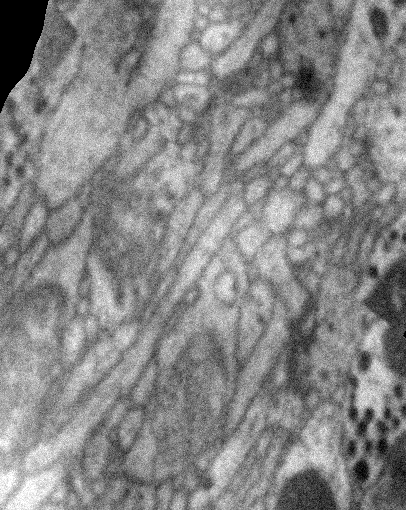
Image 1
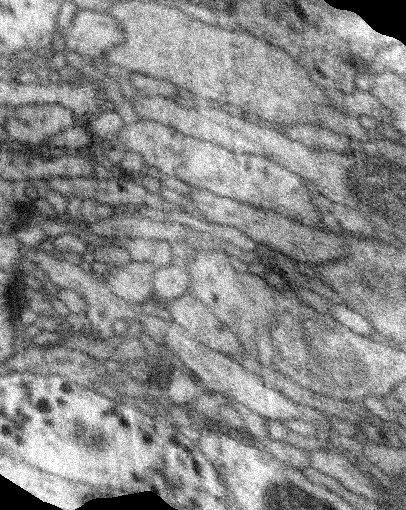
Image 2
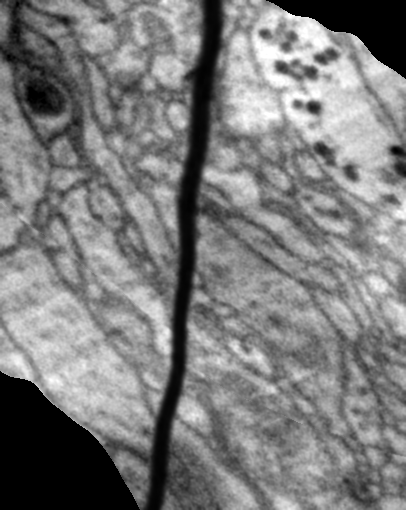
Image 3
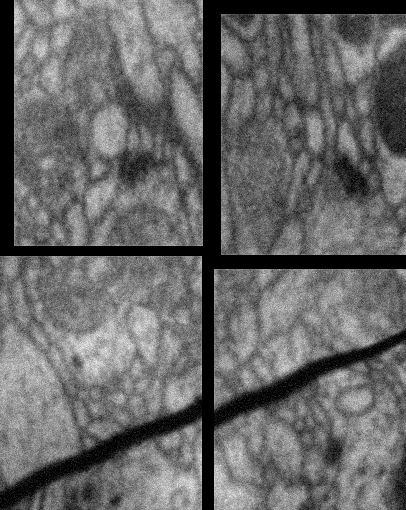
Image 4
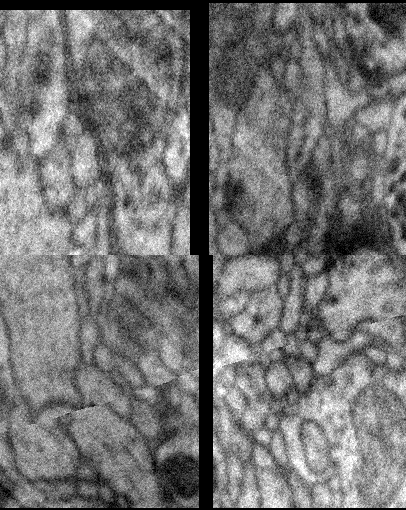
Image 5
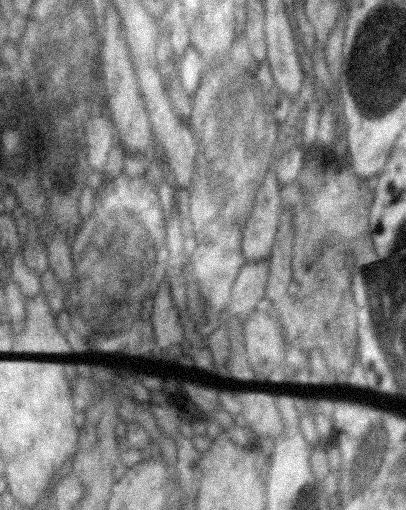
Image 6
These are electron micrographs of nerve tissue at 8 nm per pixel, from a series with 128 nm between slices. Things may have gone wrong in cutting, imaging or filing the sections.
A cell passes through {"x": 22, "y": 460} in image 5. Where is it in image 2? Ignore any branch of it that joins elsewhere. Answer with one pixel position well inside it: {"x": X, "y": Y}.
{"x": 89, "y": 34}

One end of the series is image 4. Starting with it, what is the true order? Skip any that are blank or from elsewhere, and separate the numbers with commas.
4, 6, 1, 2, 3, 5

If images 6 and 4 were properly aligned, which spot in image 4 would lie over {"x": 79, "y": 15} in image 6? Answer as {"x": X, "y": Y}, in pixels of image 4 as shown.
{"x": 97, "y": 14}

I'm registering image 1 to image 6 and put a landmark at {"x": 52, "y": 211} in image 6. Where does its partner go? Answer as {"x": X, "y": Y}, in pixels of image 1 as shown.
{"x": 44, "y": 270}

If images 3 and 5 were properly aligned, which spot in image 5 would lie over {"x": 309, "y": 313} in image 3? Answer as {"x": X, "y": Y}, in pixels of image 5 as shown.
{"x": 268, "y": 109}

